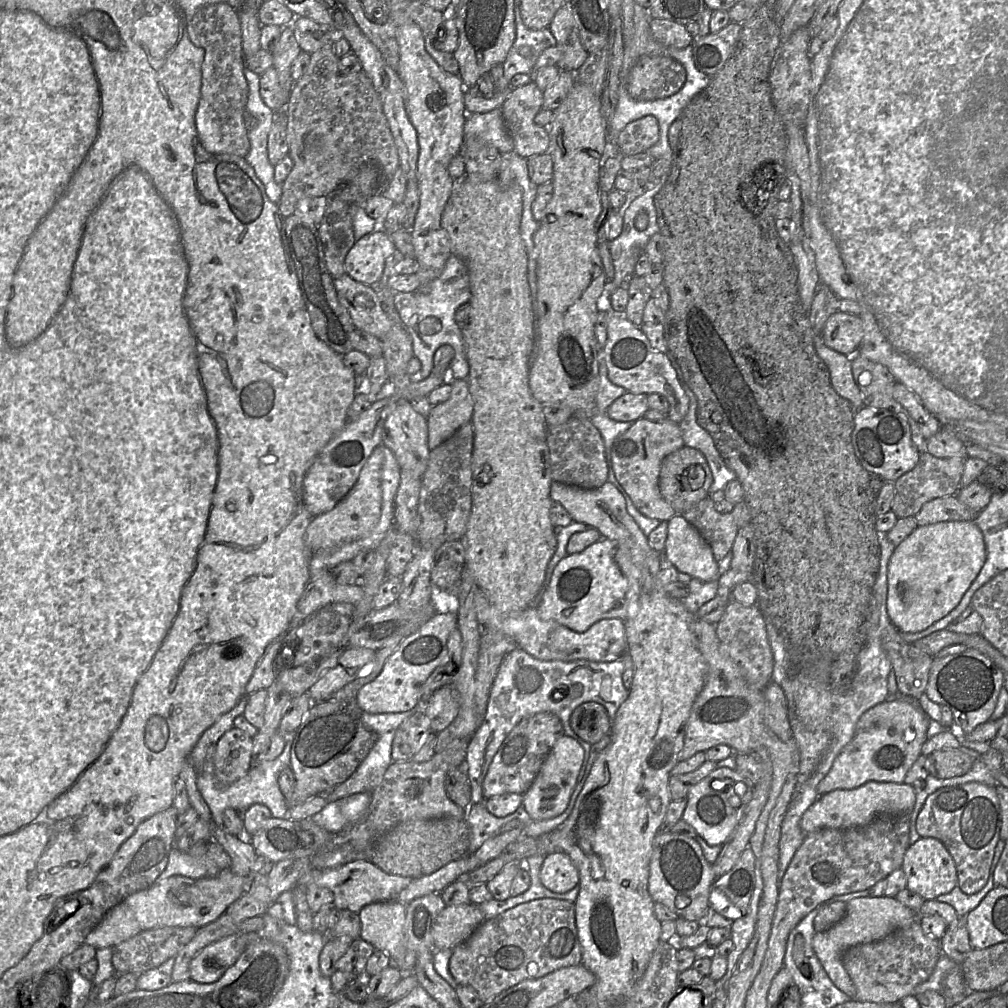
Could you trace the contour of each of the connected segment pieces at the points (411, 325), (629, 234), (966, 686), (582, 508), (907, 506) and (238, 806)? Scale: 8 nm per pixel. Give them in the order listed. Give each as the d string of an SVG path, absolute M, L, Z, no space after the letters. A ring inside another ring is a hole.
M452 254L446 261L439 277L427 286L418 288L411 293L396 293L394 304L400 319L412 340L414 357L418 358L421 368L416 379L426 379L434 367L433 357L442 345L450 345L454 350L454 357L450 362L448 373L450 380L467 379L469 365L466 358L465 343L461 326L455 321L456 309L471 298L468 269L462 259Z
M664 173L659 183L652 189L645 191L642 195L629 202L623 209L623 229L621 234L614 240L609 241L608 249L611 254L614 266L614 277L611 281L605 283L605 288L600 296L600 305L608 303L609 295L620 287L623 281L628 281L634 275L634 270L639 257L644 253L649 239L659 232L657 211L654 204L655 195L664 186L669 173Z
M975 649L933 660L924 694L932 702L947 707L966 734L990 721L998 696L1003 687L1001 669Z
M553 481L550 497L552 503L557 502L567 510L573 521L596 528L602 538L627 545L633 554L634 561L641 567L642 593L649 593L655 587L657 575L664 564L662 554L650 546L647 537L628 513L624 496L612 483L607 481L601 487L589 490Z
M929 452L920 453L917 465L893 483L895 496L891 510L898 518L913 517L925 503L936 498L956 495L960 490L963 471L964 459L938 458Z
M245 695L234 708L220 716L220 718L203 733L189 755L189 762L197 773L197 787L211 812L213 832L217 827L223 827L223 813L228 808L243 813L254 804L263 804L270 810L272 818L288 818L290 807L286 797L279 788L278 777L284 769L290 767L290 749L294 733L285 736L286 746L280 756L275 760L252 766L245 777L239 779L233 784L229 786L222 785L215 776L214 753L217 743L227 731L234 727L234 720L243 714L247 704L247 697L248 696Z

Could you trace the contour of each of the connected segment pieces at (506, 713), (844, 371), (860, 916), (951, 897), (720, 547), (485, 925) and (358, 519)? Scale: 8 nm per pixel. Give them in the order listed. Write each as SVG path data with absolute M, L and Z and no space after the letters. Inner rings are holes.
M515 648L503 658L491 685L486 713L479 728L468 741L463 762L463 769L471 788L471 804L466 809L465 815L465 821L471 832L468 854L475 853L486 840L501 834L501 827L513 819L520 821L520 827L523 828L522 834L531 837L549 833L568 819L585 784L584 777L576 784L566 810L555 818L541 821L532 820L522 806L505 817L492 815L484 806L483 780L493 757L507 735L526 717L540 712L555 714L561 720L563 734L579 739L580 737L570 726L570 716L579 705L586 702L597 702L606 708L612 724L618 708L629 695L629 690L623 684L623 671L624 663L621 658L613 662L544 661L533 657L521 648Z
M822 334L815 335L814 345L818 356L828 367L832 386L838 395L848 400L855 409L863 407L864 405L861 392L852 374L851 357L828 348L823 341Z
M860 897L847 903L846 915L826 931L816 932L813 949L834 985L850 999L854 999L856 988L842 962L843 953L859 944L871 943L885 938L892 932L909 927L919 920L919 914L901 904L894 897Z
M999 840L995 849L988 881L980 891L974 894L965 894L958 886L956 886L949 893L939 895L933 900L951 905L956 910L957 914L961 918L964 918L969 912L974 910L984 897L995 887L993 872L1000 859L1004 846L1005 841Z
M707 497L681 515L698 530L720 562L731 551L739 528L731 513L720 513L714 505Z
M552 898L536 899L519 904L502 914L485 920L463 943L456 946L449 959L449 972L458 985L473 987L483 1004L492 1001L504 990L526 979L537 979L560 968L581 963L575 903Z
M380 446L373 452L362 467L354 486L331 510L313 517L306 528L304 542L312 554L334 549L345 542L365 538L376 526L381 512L381 474L383 453Z

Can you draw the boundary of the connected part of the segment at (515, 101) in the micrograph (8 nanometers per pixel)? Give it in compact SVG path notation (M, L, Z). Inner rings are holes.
M531 82L510 90L500 108L506 128L514 141L514 151L525 159L549 150L548 127L534 122L537 113L543 109L542 104L543 91Z

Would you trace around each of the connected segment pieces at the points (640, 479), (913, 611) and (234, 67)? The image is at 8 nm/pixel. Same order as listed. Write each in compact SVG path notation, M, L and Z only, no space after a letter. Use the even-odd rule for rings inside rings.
M640 418L618 436L611 448L611 459L616 479L630 496L637 510L646 517L668 522L676 515L673 507L663 498L659 489L659 475L664 458L684 446L678 423L666 418L652 422Z
M944 521L917 527L893 551L887 570L887 613L899 632L924 631L950 613L986 561L983 533L974 521Z
M226 2L207 5L195 14L188 30L192 43L205 52L201 93L195 112L198 139L209 153L245 157L250 149L244 121L249 88L244 76L245 55L239 14Z

